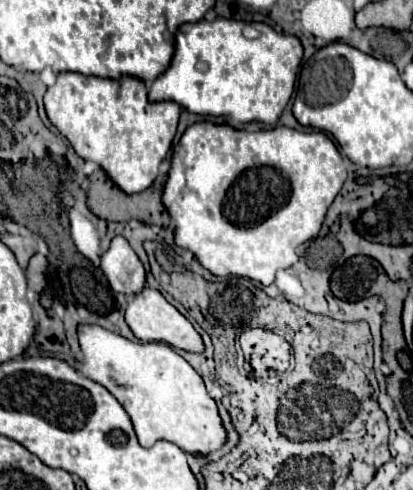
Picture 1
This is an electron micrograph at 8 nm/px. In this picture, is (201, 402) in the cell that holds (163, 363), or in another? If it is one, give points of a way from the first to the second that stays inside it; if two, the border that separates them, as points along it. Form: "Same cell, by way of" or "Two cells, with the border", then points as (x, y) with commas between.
Same cell, by way of (180, 384)

